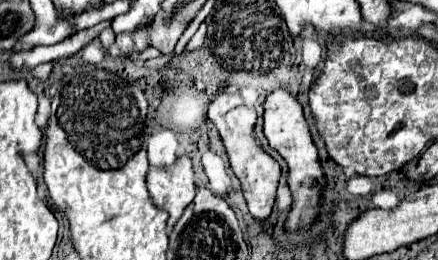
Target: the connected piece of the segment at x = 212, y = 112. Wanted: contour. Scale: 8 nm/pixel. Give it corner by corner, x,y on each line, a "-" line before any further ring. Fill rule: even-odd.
222,89
218,93
218,97
208,107
208,119
216,125
220,137
222,137
222,143
226,147
226,155
230,159
230,167
242,183
242,191
244,191
250,213
256,219
266,219
270,215
274,199
276,199
276,187
278,187
278,179
280,179
280,165
256,143
256,137
254,137
256,111
248,109
238,93
226,93

